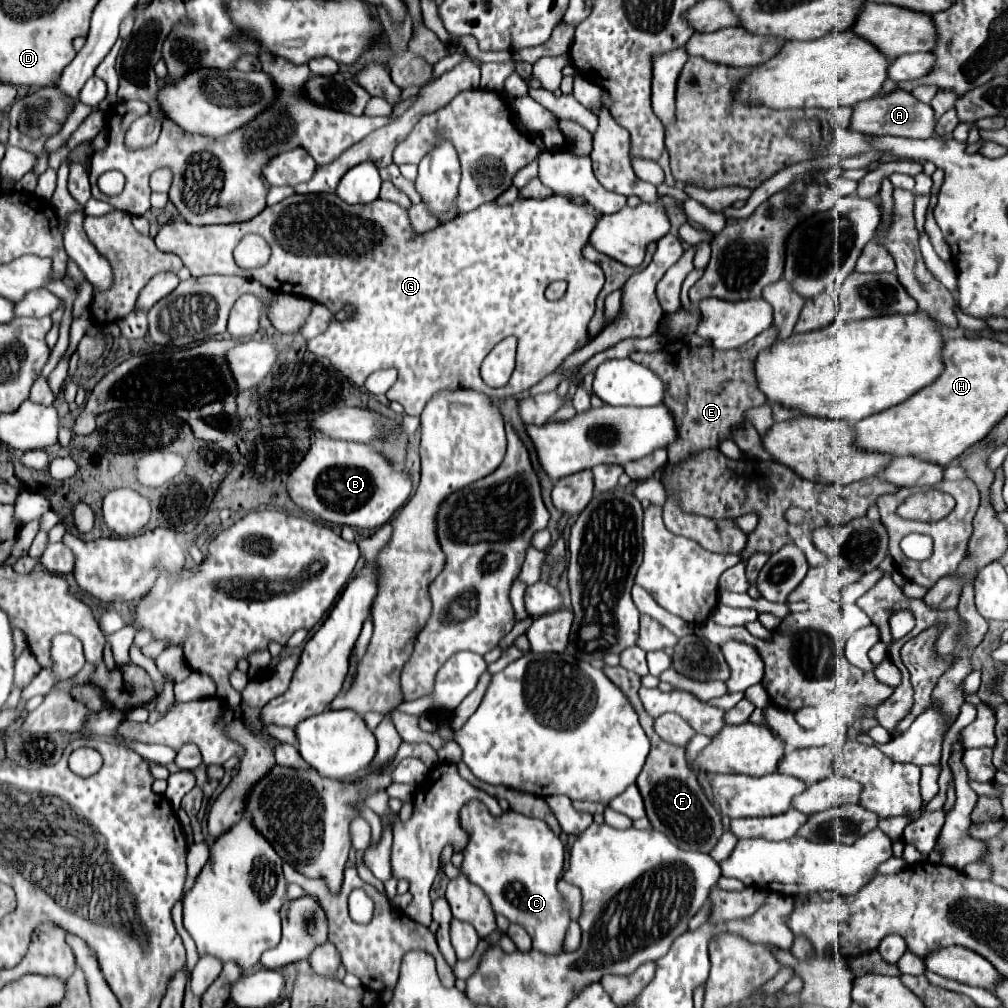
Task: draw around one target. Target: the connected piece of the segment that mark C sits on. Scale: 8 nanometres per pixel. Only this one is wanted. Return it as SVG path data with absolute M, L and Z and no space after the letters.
M469 800L461 808L459 822L469 834L461 874L487 892L495 914L507 916L513 924L529 932L535 950L545 954L563 952L561 944L569 916L563 912L563 900L557 892L557 880L561 878L565 860L565 848L559 836L555 836L545 822L513 810L493 816L479 800Z

